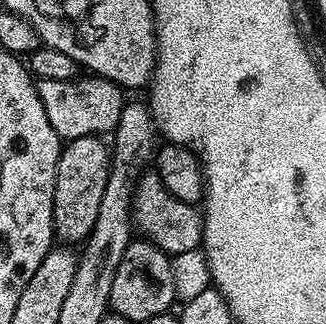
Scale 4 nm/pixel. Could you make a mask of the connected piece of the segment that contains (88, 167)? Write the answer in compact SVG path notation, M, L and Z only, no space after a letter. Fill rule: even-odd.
M86 135L70 140L60 150L55 182L55 239L63 245L82 244L97 225L97 213L101 210L101 197L105 197L105 185L111 176L113 155L97 135Z

